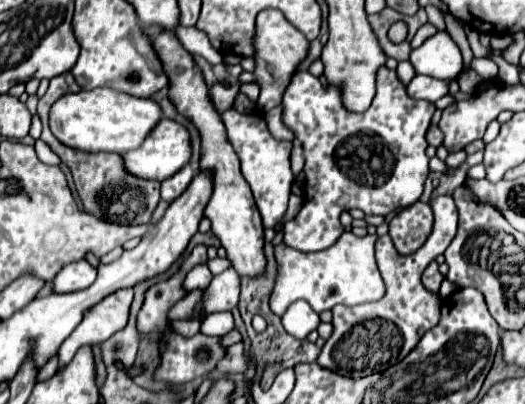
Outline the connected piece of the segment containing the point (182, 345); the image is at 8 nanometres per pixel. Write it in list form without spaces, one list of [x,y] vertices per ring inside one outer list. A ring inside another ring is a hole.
[[[204,244],[194,246],[192,254],[190,254],[188,258],[184,258],[184,262],[182,262],[182,266],[180,266],[180,270],[178,270],[176,274],[172,274],[168,280],[156,282],[156,284],[150,286],[150,288],[146,290],[146,294],[144,294],[144,304],[142,304],[140,312],[138,312],[136,328],[138,328],[138,334],[140,334],[140,336],[150,336],[152,342],[156,342],[156,346],[158,346],[158,352],[160,352],[162,362],[158,364],[156,372],[154,372],[154,378],[156,378],[156,380],[170,382],[170,384],[188,384],[188,382],[192,382],[192,380],[196,380],[196,378],[208,376],[208,374],[216,368],[216,364],[226,356],[226,346],[220,344],[220,336],[206,336],[206,334],[198,332],[198,334],[186,338],[186,336],[178,334],[178,332],[172,328],[170,320],[168,320],[170,308],[188,294],[188,290],[184,288],[184,278],[186,278],[186,274],[188,274],[194,266],[206,264],[206,260],[208,260],[208,256],[206,256],[206,246],[204,246]],[[200,346],[208,346],[208,348],[210,348],[212,356],[210,356],[208,362],[196,362],[194,354],[196,354],[196,350],[198,350]]]

